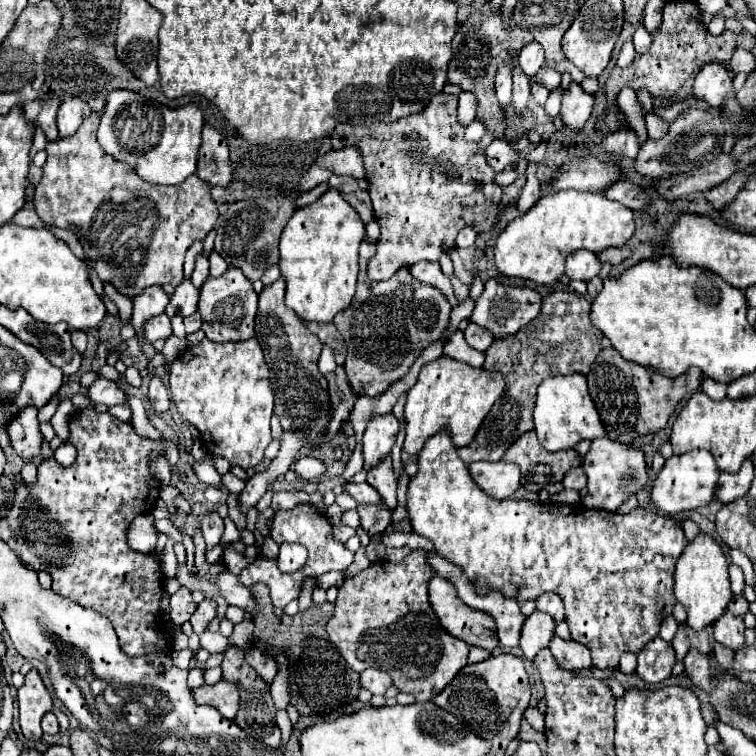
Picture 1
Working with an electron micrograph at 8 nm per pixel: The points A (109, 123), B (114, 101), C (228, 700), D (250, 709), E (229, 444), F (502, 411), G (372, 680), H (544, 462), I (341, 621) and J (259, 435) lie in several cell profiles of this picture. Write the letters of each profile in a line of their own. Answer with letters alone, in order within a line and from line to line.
A B
C
D
E J
F
G
H
I

